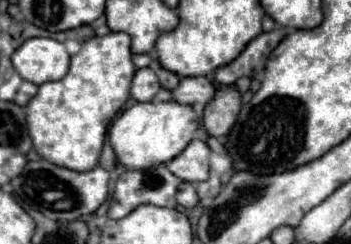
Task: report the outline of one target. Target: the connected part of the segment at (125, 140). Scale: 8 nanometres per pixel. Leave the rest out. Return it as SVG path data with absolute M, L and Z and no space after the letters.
M149 101L135 103L125 109L109 129L109 141L121 165L129 167L153 167L153 163L167 163L173 155L179 155L199 129L197 113L191 105L181 105L177 101Z

